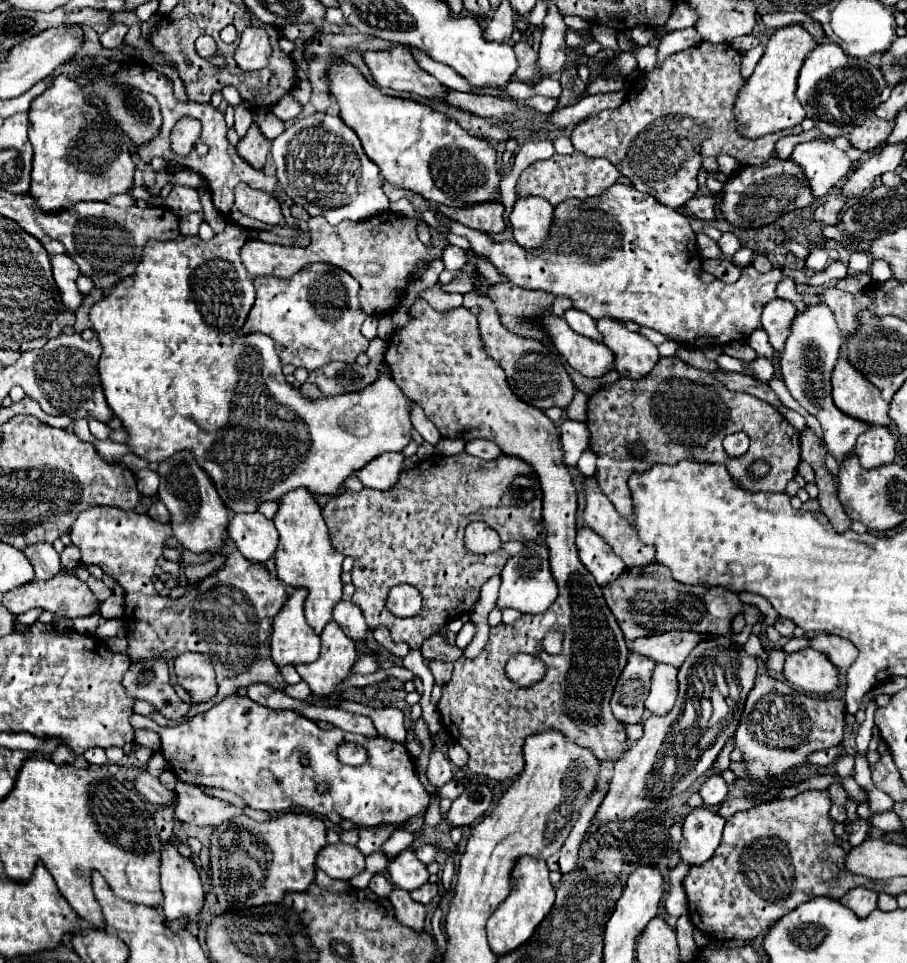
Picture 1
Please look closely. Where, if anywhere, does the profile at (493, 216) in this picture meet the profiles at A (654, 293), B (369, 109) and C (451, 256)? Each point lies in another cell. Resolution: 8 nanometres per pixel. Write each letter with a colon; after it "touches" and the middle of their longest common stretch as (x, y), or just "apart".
A: touches (463, 224)
B: touches (466, 206)
C: apart

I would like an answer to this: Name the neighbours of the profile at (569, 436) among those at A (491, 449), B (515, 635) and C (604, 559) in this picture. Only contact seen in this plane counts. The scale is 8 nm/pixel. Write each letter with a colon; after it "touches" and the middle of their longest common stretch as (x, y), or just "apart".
A: apart
B: touches (562, 449)
C: apart

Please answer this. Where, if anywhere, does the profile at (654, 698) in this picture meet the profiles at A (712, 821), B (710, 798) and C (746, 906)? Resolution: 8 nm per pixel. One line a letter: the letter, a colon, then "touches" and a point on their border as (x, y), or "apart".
A: apart
B: apart
C: apart

